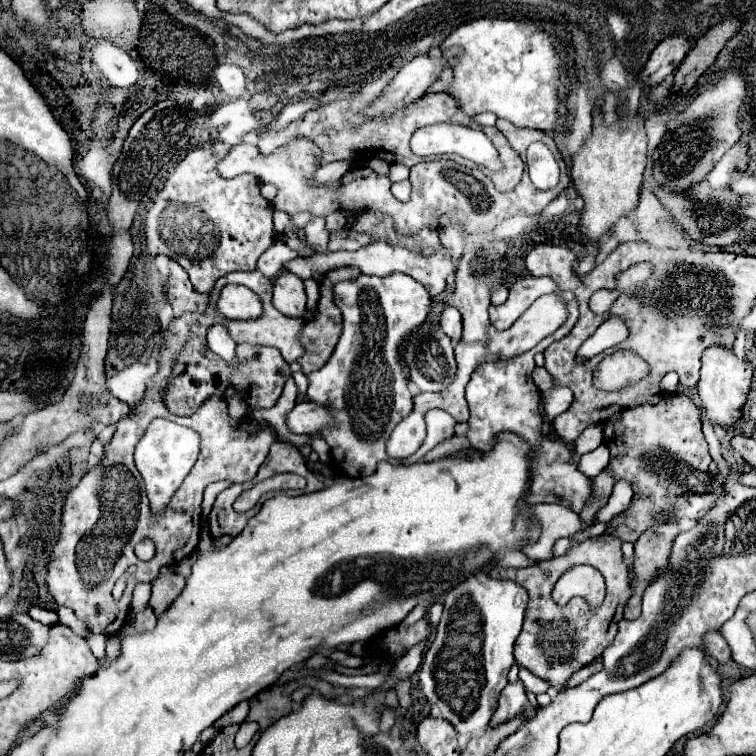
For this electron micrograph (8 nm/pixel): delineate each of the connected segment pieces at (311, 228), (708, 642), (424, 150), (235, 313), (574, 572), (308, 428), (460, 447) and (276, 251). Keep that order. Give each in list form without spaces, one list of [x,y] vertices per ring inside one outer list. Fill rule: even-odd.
[[[312,217],[312,221],[304,227],[304,237],[316,245],[316,253],[328,253],[324,245],[328,243],[328,231],[324,227],[324,217]]]
[[[707,634],[704,638],[704,645],[708,653],[720,664],[731,660],[731,651],[725,639],[719,634]]]
[[[436,123],[430,127],[420,127],[420,131],[412,135],[410,145],[420,157],[458,153],[480,167],[488,167],[490,171],[500,171],[504,167],[492,141],[482,131],[462,125]]]
[[[226,285],[218,299],[218,311],[228,319],[256,319],[262,315],[262,303],[248,287]]]
[[[574,565],[562,573],[554,585],[552,599],[564,606],[576,595],[584,597],[592,607],[598,607],[604,601],[604,577],[598,569],[590,565]]]
[[[300,401],[296,407],[288,413],[288,429],[294,433],[306,433],[316,435],[326,427],[332,427],[334,419],[328,407],[318,405],[314,401]]]
[[[454,435],[454,437],[450,437],[450,439],[442,441],[440,445],[436,445],[436,447],[424,457],[424,461],[430,463],[430,461],[442,459],[442,457],[456,455],[456,453],[460,453],[460,451],[464,451],[464,449],[472,449],[472,445],[468,445],[468,439],[466,439],[466,437],[458,437],[458,435]]]
[[[275,241],[275,243],[262,254],[262,257],[258,259],[258,269],[260,269],[266,277],[274,277],[274,275],[278,275],[278,271],[282,271],[282,266],[286,262],[296,259],[296,257],[298,257],[296,251],[292,251],[292,249],[282,241]]]

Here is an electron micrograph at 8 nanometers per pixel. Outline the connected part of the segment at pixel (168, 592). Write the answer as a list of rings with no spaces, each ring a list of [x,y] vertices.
[[[170,573],[170,575],[162,577],[162,579],[152,581],[150,607],[154,609],[156,617],[160,617],[170,607],[170,603],[180,595],[184,585],[186,585],[186,579],[182,575],[178,575],[178,573]]]

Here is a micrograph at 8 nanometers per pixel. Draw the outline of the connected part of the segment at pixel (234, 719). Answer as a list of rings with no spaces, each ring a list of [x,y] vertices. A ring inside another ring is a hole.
[[[242,701],[242,703],[238,703],[236,707],[232,707],[228,713],[224,713],[224,715],[214,723],[214,727],[216,727],[216,729],[222,729],[222,727],[232,725],[232,723],[244,723],[246,715],[248,715],[248,703]]]

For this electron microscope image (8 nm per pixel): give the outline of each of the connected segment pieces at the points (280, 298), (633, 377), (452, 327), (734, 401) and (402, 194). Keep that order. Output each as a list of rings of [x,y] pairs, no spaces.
[[[281,273],[274,282],[272,303],[284,315],[304,317],[306,293],[302,279],[294,273]]]
[[[614,351],[594,369],[594,385],[602,391],[620,391],[648,375],[647,363],[632,351]]]
[[[446,307],[442,311],[440,327],[452,341],[460,341],[460,337],[462,337],[462,315],[460,315],[460,311],[454,307]]]
[[[718,345],[708,347],[702,353],[700,381],[696,387],[700,403],[702,403],[702,411],[704,411],[704,421],[710,425],[720,425],[720,427],[734,425],[742,415],[742,407],[750,391],[750,379],[752,379],[752,369],[748,363],[740,363],[736,355],[724,347],[718,347]]]
[[[404,179],[400,183],[392,183],[392,195],[398,199],[398,201],[408,201],[410,199],[410,181]]]

